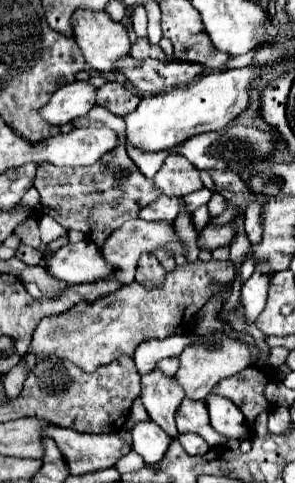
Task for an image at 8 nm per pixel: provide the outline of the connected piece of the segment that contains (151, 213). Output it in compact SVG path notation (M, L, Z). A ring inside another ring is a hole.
M162 195L158 201L154 201L152 205L148 205L148 209L140 211L140 217L146 221L174 221L178 215L178 207L180 207L180 199L178 197L166 197Z

